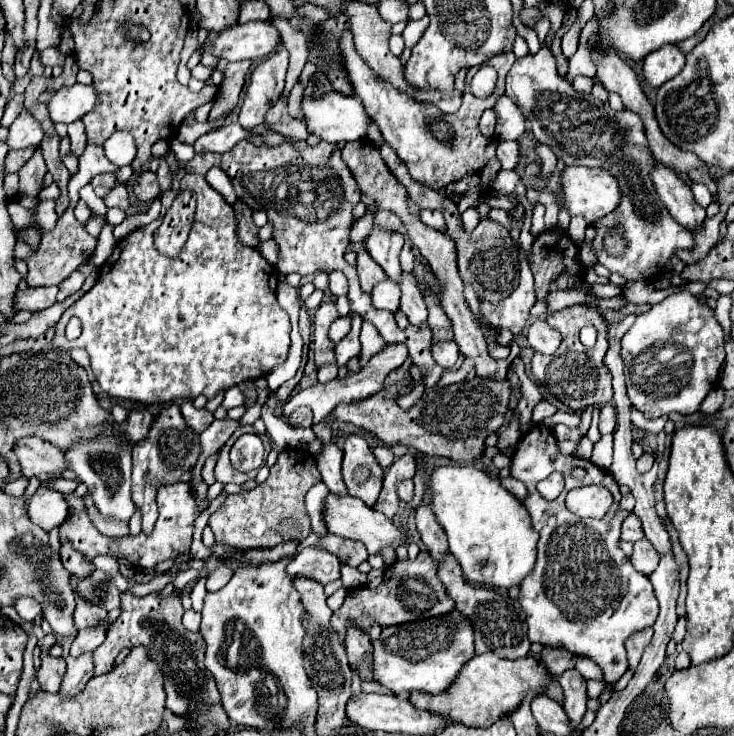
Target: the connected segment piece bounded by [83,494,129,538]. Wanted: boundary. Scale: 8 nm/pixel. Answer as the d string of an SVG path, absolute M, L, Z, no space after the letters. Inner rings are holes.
M89 494L83 498L87 512L91 516L91 522L95 524L95 528L105 534L105 536L129 536L129 524L125 522L117 522L117 518L101 518L101 514L97 514L97 508L93 506L93 498L89 498Z

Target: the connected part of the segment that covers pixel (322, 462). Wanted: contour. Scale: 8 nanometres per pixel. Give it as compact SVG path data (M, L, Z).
M333 442L323 448L323 452L317 456L317 468L321 470L323 482L327 484L331 494L337 496L347 496L345 482L341 478L341 448L335 446Z

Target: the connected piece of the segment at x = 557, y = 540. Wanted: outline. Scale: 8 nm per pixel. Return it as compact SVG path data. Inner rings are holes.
M539 424L539 426L533 426L529 432L525 432L523 434L523 438L519 440L519 444L515 446L515 450L513 450L513 456L511 456L511 476L513 478L517 478L517 480L521 480L525 486L527 486L527 490L529 490L529 496L527 496L527 500L523 502L525 504L525 508L529 510L529 514L531 514L531 520L533 520L533 528L541 534L541 538L539 538L539 544L537 544L537 564L535 564L535 568L533 568L533 572L521 582L521 586L519 586L519 590L521 590L521 594L519 594L519 604L521 604L521 608L523 608L523 612L525 612L525 616L527 616L527 626L529 626L529 640L531 642L539 642L539 644L543 644L543 646L559 646L559 648L565 648L565 650L569 650L571 654L575 654L575 656L587 656L587 658L591 658L595 664L599 664L599 668L603 670L603 678L605 678L605 682L609 682L609 684L615 684L621 676L623 676L623 672L627 670L627 650L625 650L625 640L633 634L633 632L641 632L643 628L647 628L647 626L653 626L653 622L657 620L657 614L659 614L659 606L657 606L657 598L655 598L655 594L653 594L653 586L651 586L651 582L649 582L649 578L645 576L645 574L641 574L641 572L637 572L635 568L633 568L633 564L631 564L631 560L623 554L623 550L619 548L619 534L621 534L621 522L629 516L629 512L627 510L621 510L619 508L619 500L621 500L621 493L619 492L619 486L617 486L617 482L613 482L613 476L607 472L607 470L603 470L603 468L599 468L599 466L595 466L591 460L585 460L585 458L577 458L577 456L563 456L563 454L559 454L557 452L559 448L557 448L557 440L555 440L555 434L553 434L553 428L549 428L549 426L545 426L545 424ZM553 464L553 470L555 470L555 466L559 464L559 470L557 472L561 472L563 476L565 476L565 490L555 498L555 500L545 500L541 494L539 494L539 490L535 488L537 486L537 482L541 482L541 480L545 480L547 478L547 466L551 466ZM571 466L585 466L587 468L587 476L585 476L585 480L573 480L573 476L571 476ZM589 484L599 484L599 486L605 486L611 494L613 494L613 506L611 506L611 510L609 510L609 518L603 518L603 520L591 520L591 518L579 518L579 516L573 516L573 514L569 514L569 510L565 508L565 496L567 496L567 492L569 490L573 490L573 488L579 488L579 486L589 486Z

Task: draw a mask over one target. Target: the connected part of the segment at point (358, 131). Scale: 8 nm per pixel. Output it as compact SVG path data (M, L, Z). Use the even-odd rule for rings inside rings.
M335 90L329 92L329 94L325 94L319 100L305 98L303 100L303 114L307 118L307 130L309 130L309 134L315 134L315 136L319 136L325 142L335 142L335 144L341 142L341 140L355 142L355 140L367 138L369 124L373 122L373 118L365 110L365 104L361 102L361 98L357 98L357 96L345 96L345 94L335 92Z

